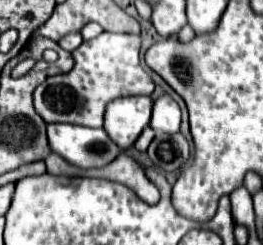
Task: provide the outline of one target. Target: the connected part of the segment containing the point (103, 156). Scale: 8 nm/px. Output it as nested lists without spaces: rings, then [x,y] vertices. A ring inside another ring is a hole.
[[[70,123],[48,125],[48,141],[56,155],[84,169],[104,167],[122,153],[104,129]]]

